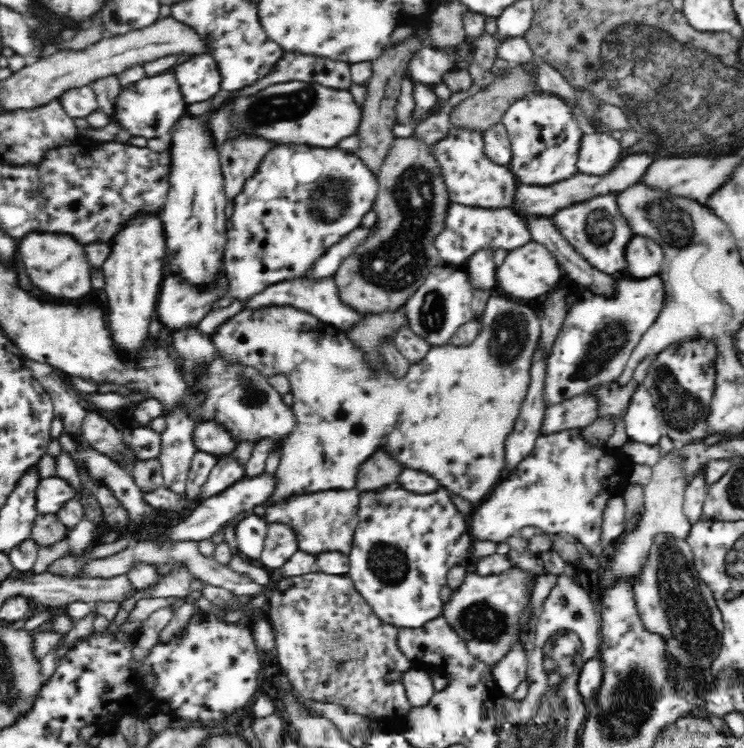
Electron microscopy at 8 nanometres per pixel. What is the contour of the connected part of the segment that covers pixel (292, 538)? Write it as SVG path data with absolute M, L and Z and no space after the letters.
M268 523L260 556L265 568L280 568L297 551L296 535L286 523Z

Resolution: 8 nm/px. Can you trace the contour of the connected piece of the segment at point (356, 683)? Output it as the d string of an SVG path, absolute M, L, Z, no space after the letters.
M314 570L302 576L284 577L277 584L278 588L272 592L265 607L265 617L275 635L280 668L286 672L302 700L342 706L350 714L366 716L378 725L378 730L384 732L403 730L413 708L406 687L398 680L390 682L385 679L391 671L402 673L414 667L414 663L398 647L400 629L375 614L354 587L349 573L337 575Z

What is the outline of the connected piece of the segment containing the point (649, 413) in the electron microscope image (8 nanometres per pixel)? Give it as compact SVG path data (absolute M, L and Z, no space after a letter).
M641 385L632 394L623 420L629 440L659 444L664 435L652 395Z

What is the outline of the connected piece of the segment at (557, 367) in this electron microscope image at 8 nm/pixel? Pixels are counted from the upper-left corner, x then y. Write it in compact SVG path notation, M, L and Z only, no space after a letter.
M658 274L640 280L618 278L614 295L598 295L584 290L578 300L569 306L564 324L548 354L544 391L547 405L558 404L572 396L588 393L593 388L618 380L645 332L657 321L665 302L664 288L660 274Z

